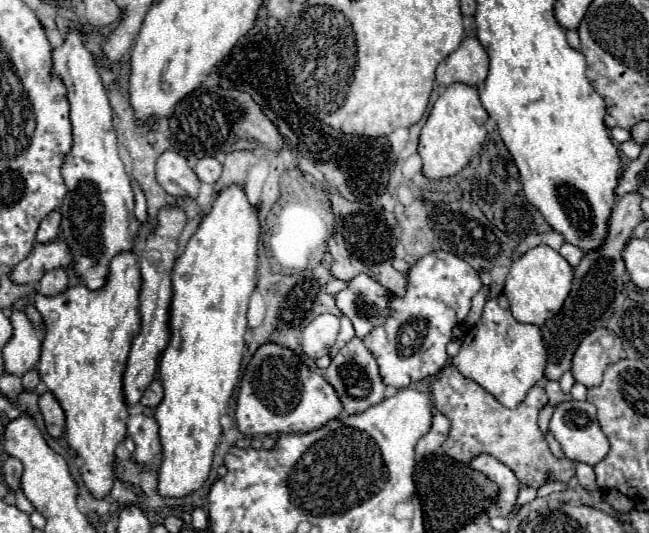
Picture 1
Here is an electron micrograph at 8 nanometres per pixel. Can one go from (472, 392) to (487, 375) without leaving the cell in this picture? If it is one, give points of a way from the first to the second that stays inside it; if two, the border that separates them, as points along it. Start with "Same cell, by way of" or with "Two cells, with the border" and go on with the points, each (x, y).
Two cells, with the border (456, 369), (464, 377), (472, 378), (472, 381), (476, 381), (478, 385), (481, 385), (488, 393), (491, 393), (500, 403)

